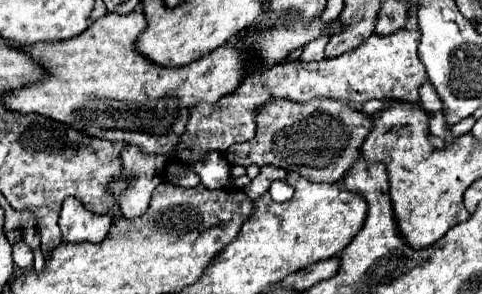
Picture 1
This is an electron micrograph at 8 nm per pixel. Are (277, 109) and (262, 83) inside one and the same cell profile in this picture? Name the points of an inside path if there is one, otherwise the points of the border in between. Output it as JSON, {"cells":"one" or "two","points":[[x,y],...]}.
{"cells":"two","points":[[257,128],[255,123],[256,111],[262,104],[269,103],[271,99],[290,99],[295,100],[295,103],[304,103]]}

